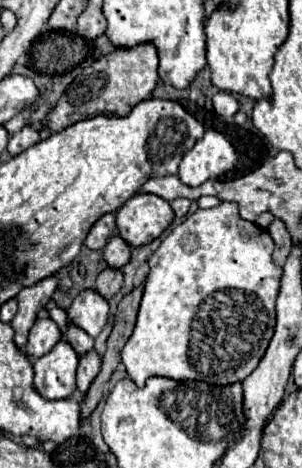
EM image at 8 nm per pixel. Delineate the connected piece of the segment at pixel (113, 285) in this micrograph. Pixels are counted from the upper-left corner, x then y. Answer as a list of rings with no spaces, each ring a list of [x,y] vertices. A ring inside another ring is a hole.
[[[105,269],[99,277],[97,277],[97,285],[95,285],[95,291],[105,297],[105,299],[111,299],[115,293],[119,293],[123,285],[123,275],[119,269]]]

